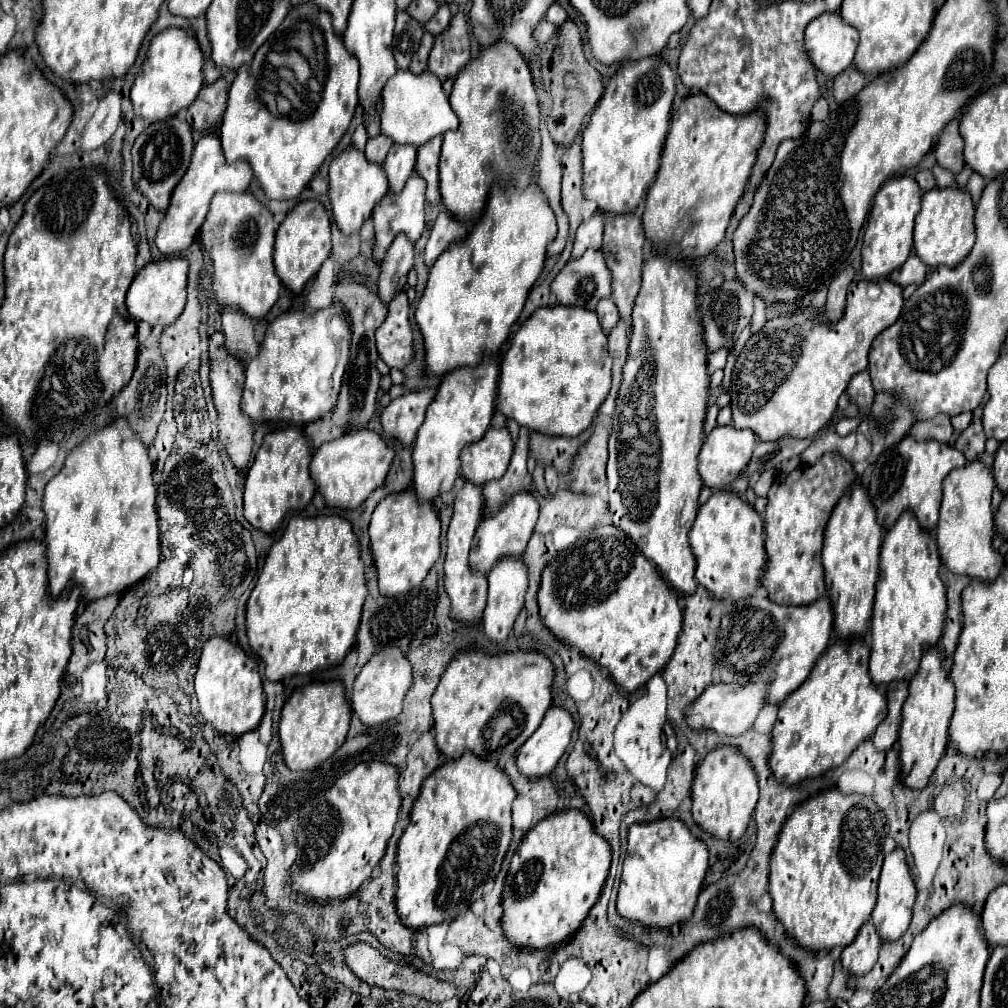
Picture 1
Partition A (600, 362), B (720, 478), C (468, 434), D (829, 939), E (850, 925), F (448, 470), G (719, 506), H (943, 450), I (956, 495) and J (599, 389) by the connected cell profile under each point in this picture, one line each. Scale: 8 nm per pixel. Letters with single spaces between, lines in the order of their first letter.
A J
B
C F
D E
G
H
I

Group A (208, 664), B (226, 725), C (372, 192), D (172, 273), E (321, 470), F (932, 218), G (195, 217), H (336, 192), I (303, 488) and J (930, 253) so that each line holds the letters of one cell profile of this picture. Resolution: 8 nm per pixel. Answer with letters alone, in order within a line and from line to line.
A B
C H
D
E
F J
G
I

